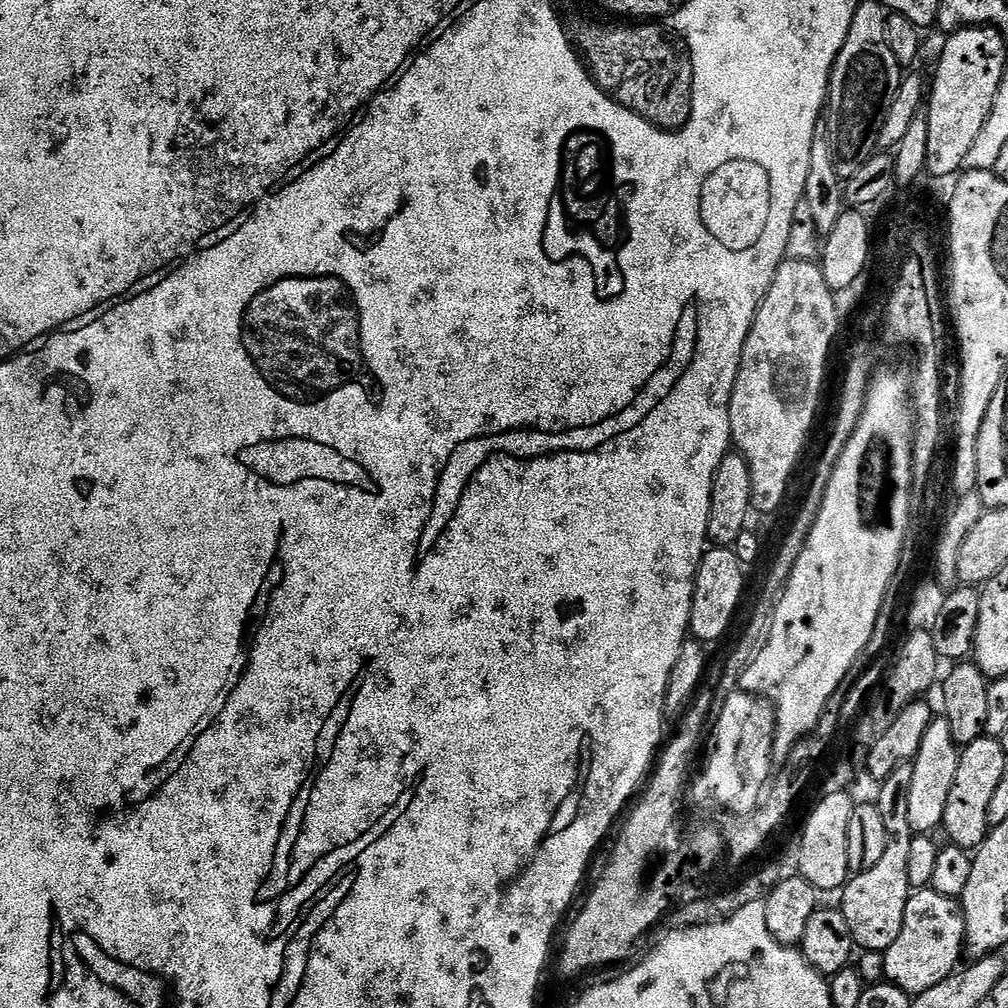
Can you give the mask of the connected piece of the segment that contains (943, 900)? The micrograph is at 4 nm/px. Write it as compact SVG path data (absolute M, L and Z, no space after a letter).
M931 886L913 891L906 902L902 931L884 951L887 983L898 986L909 996L921 996L930 986L938 986L957 971L964 946L964 912L951 896L943 896Z

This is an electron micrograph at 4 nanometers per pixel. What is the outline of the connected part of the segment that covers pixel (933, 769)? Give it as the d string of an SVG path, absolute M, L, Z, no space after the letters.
M943 718L933 719L928 727L928 735L922 738L922 746L915 760L911 761L914 778L908 787L910 798L910 826L913 833L932 834L943 825L946 814L946 798L950 794L950 786L954 786L954 774L958 774L958 762L961 749L956 739L950 734L948 721Z

